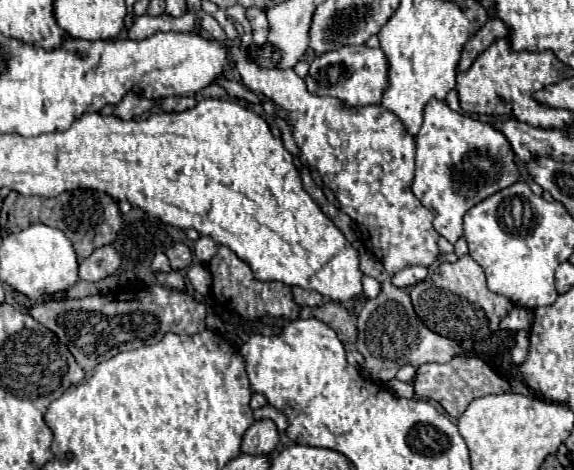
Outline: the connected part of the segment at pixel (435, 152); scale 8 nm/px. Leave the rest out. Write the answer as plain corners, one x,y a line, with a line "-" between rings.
441,100
427,102
415,144
417,172
411,190
421,204
435,214
433,226
449,242
457,242
463,236
463,216
469,208
519,178
515,154
507,138
487,122
453,112
447,102

